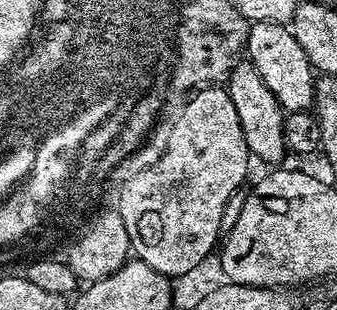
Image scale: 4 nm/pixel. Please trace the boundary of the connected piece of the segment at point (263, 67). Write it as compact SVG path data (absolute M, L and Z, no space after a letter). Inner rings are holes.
M252 22L247 32L246 58L261 73L261 81L269 85L273 97L277 97L284 112L308 110L314 101L314 85L317 78L305 49L297 45L297 37L290 26L282 23Z

